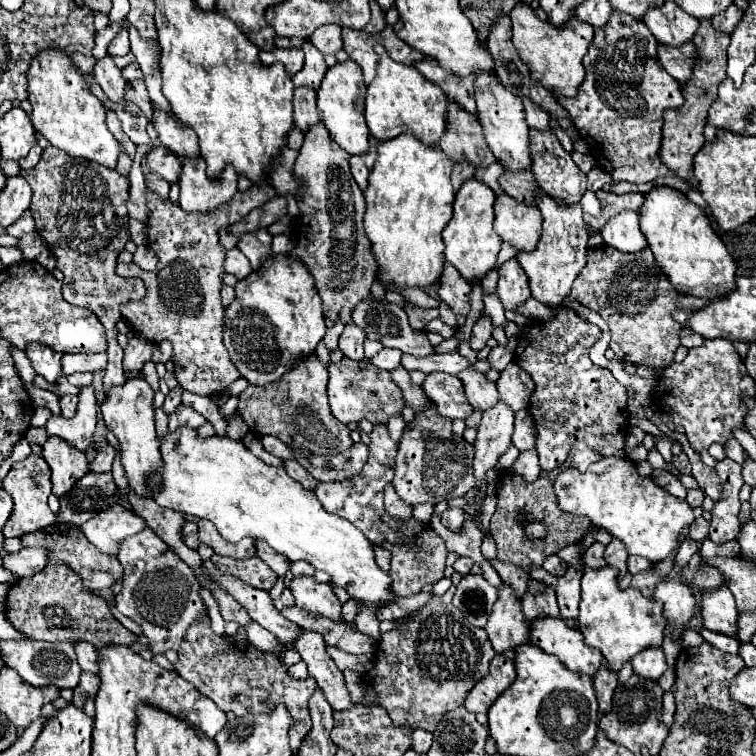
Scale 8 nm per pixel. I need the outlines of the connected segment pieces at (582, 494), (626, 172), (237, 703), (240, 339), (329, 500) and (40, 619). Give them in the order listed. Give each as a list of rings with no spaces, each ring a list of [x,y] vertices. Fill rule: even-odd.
[[[604,456],[590,464],[582,474],[576,468],[566,468],[554,478],[558,508],[572,516],[586,516],[592,526],[608,530],[622,540],[628,554],[644,556],[650,562],[662,562],[678,544],[678,534],[694,522],[692,508],[686,500],[678,500],[648,476],[640,476],[636,466],[626,456]]]
[[[614,10],[608,24],[594,30],[592,44],[582,58],[586,78],[578,86],[578,94],[574,98],[564,98],[552,92],[586,140],[594,160],[600,168],[610,172],[612,182],[644,184],[670,174],[658,158],[664,124],[662,112],[682,106],[684,102],[680,84],[686,84],[692,74],[694,46],[692,42],[684,42],[682,46],[658,46],[658,52],[656,46],[658,42],[654,42],[654,36],[642,20]],[[620,80],[622,90],[616,92]]]
[[[210,622],[192,624],[186,632],[180,648],[178,660],[174,662],[174,670],[182,674],[200,694],[210,698],[220,710],[234,712],[236,716],[262,714],[270,712],[272,706],[284,704],[288,714],[292,716],[290,728],[290,746],[292,752],[298,752],[302,738],[310,732],[310,712],[308,712],[308,698],[316,690],[314,678],[292,678],[288,674],[288,666],[276,656],[254,648],[240,632],[234,636],[214,636]]]
[[[274,254],[262,262],[262,268],[254,270],[244,280],[238,280],[236,298],[224,310],[224,344],[230,352],[234,366],[240,374],[256,386],[276,382],[286,370],[294,368],[302,358],[310,356],[316,350],[316,344],[324,338],[326,324],[322,314],[322,300],[314,288],[314,278],[300,258],[290,258],[288,254]]]
[[[386,424],[374,426],[368,450],[370,456],[356,476],[342,482],[322,482],[314,488],[314,494],[330,514],[350,520],[356,528],[360,528],[366,534],[366,538],[374,546],[382,546],[392,554],[392,564],[388,572],[388,576],[392,578],[390,588],[398,598],[412,596],[418,594],[424,584],[438,582],[444,576],[444,560],[448,548],[440,538],[440,534],[430,524],[424,524],[414,516],[408,520],[398,520],[384,510],[384,498],[382,498],[384,486],[394,476],[395,458],[398,452],[398,444],[390,438]]]
[[[48,564],[42,572],[20,578],[10,586],[6,598],[6,618],[28,640],[44,642],[92,642],[96,648],[106,644],[132,644],[138,638],[124,628],[110,612],[102,596],[94,596],[82,586],[82,578],[66,564]]]

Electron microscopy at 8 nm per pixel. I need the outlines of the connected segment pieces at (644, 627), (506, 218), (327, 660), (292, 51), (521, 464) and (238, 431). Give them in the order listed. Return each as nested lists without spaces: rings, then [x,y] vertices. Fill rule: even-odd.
[[[584,566],[582,574],[582,596],[580,596],[580,632],[588,646],[598,648],[610,670],[620,670],[624,662],[632,660],[638,650],[646,646],[662,646],[664,634],[664,614],[662,602],[654,598],[644,598],[638,588],[622,590],[618,586],[614,566],[590,568]]]
[[[502,192],[494,204],[496,222],[494,228],[504,242],[510,242],[518,250],[534,250],[540,238],[542,214],[536,206],[514,200]]]
[[[302,632],[302,638],[294,642],[294,650],[300,652],[302,660],[308,664],[308,674],[316,678],[326,702],[334,710],[348,710],[352,706],[350,692],[346,690],[342,672],[326,652],[324,636],[318,632]]]
[[[274,48],[272,50],[272,56],[286,66],[286,72],[290,76],[298,74],[302,70],[302,66],[304,66],[304,52],[300,48],[286,48],[286,50]]]
[[[524,450],[520,452],[518,460],[514,462],[512,470],[516,474],[522,474],[526,480],[532,480],[532,478],[538,478],[540,474],[540,464],[538,464],[538,454],[536,450]]]
[[[234,412],[230,418],[228,418],[228,426],[226,426],[226,436],[234,438],[234,440],[242,440],[244,434],[248,432],[248,426],[246,422]]]

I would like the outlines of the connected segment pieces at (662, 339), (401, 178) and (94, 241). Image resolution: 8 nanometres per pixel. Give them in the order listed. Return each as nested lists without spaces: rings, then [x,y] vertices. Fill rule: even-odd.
[[[606,244],[588,250],[588,262],[562,304],[568,306],[570,302],[580,302],[608,322],[612,332],[610,348],[614,350],[616,360],[636,366],[644,364],[652,370],[664,370],[670,366],[680,346],[678,332],[682,326],[672,318],[672,312],[676,308],[698,310],[708,304],[708,300],[678,294],[656,264],[650,248],[636,254],[624,254]]]
[[[412,132],[378,144],[378,158],[364,192],[364,228],[386,288],[390,288],[390,282],[426,288],[440,278],[444,264],[444,242],[440,234],[452,218],[454,204],[454,188],[450,184],[452,168],[454,160],[442,148],[422,144]]]
[[[54,146],[44,148],[38,166],[22,170],[22,176],[34,190],[30,210],[36,220],[36,232],[44,238],[48,250],[56,254],[56,268],[64,274],[62,292],[66,302],[88,308],[106,328],[108,366],[104,370],[104,390],[108,392],[124,380],[122,348],[116,342],[120,304],[144,294],[144,288],[136,288],[134,280],[124,280],[114,272],[116,258],[130,240],[130,216],[126,210],[130,182],[116,170],[86,158],[72,158]]]

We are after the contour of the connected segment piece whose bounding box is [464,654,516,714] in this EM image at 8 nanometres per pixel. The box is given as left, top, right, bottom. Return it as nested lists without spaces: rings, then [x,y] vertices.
[[[496,654],[490,662],[490,672],[474,684],[474,688],[468,692],[464,698],[466,710],[478,714],[478,712],[488,712],[492,702],[514,682],[516,670],[514,662],[502,654]]]

